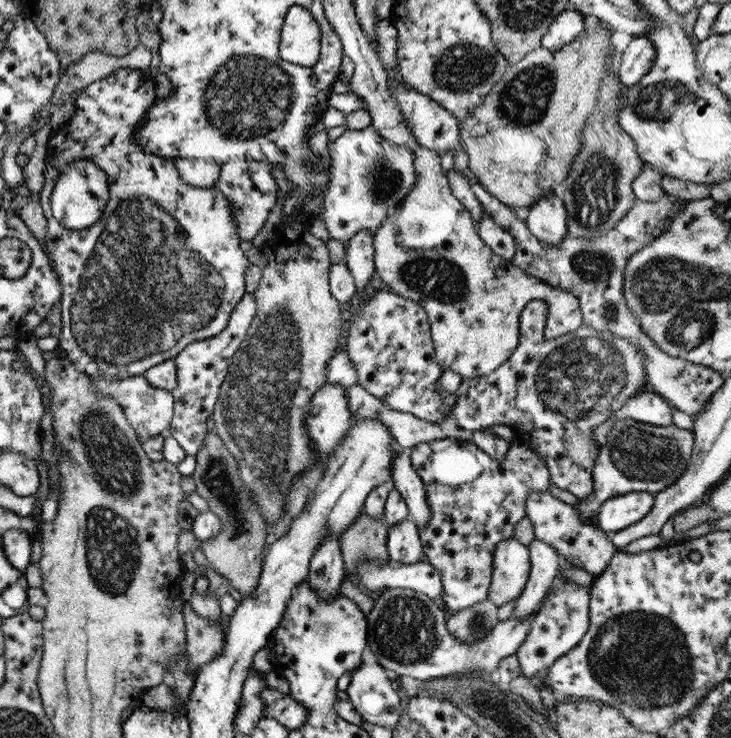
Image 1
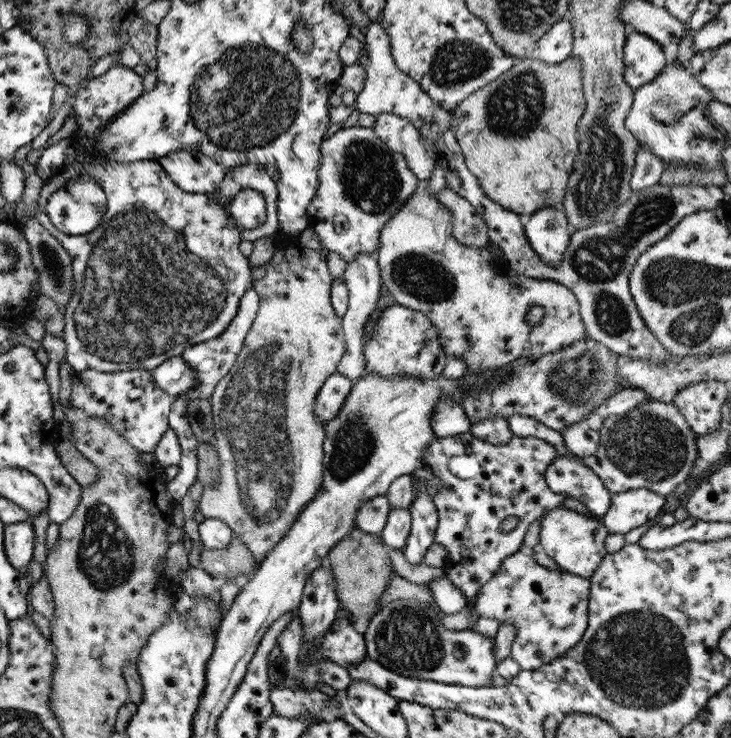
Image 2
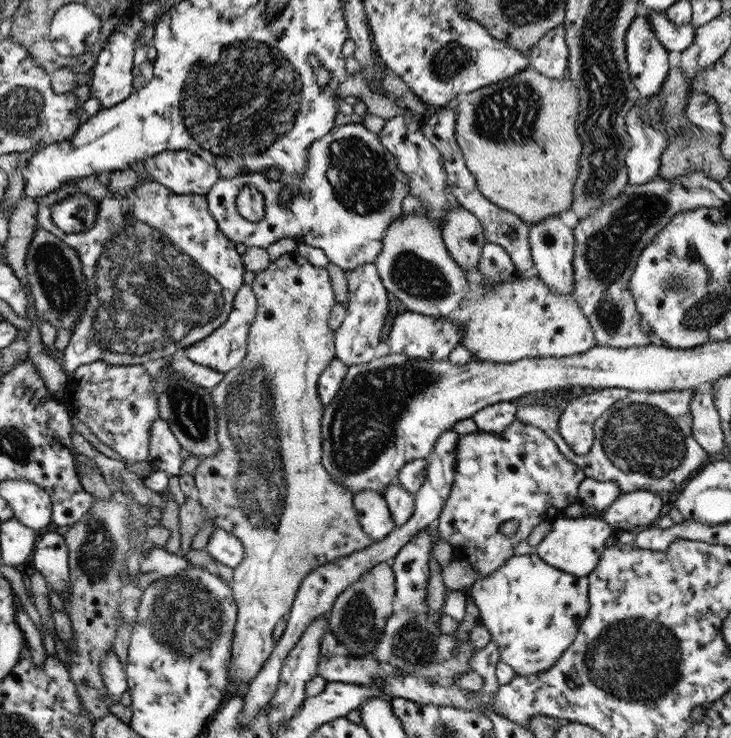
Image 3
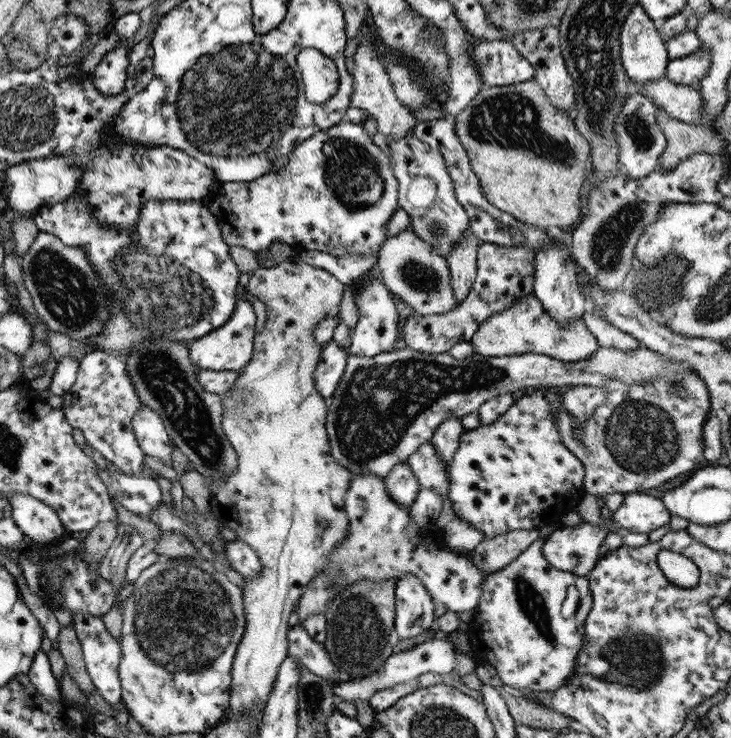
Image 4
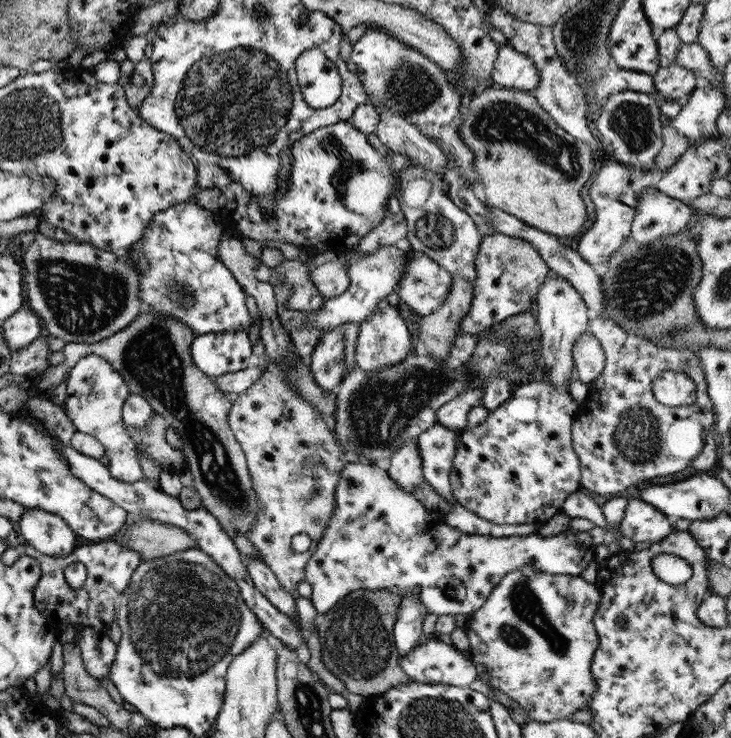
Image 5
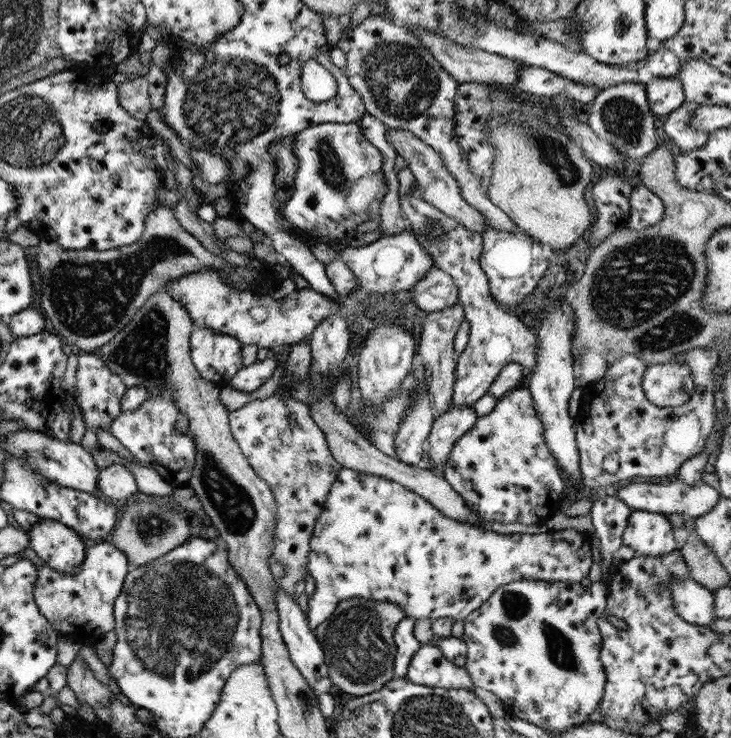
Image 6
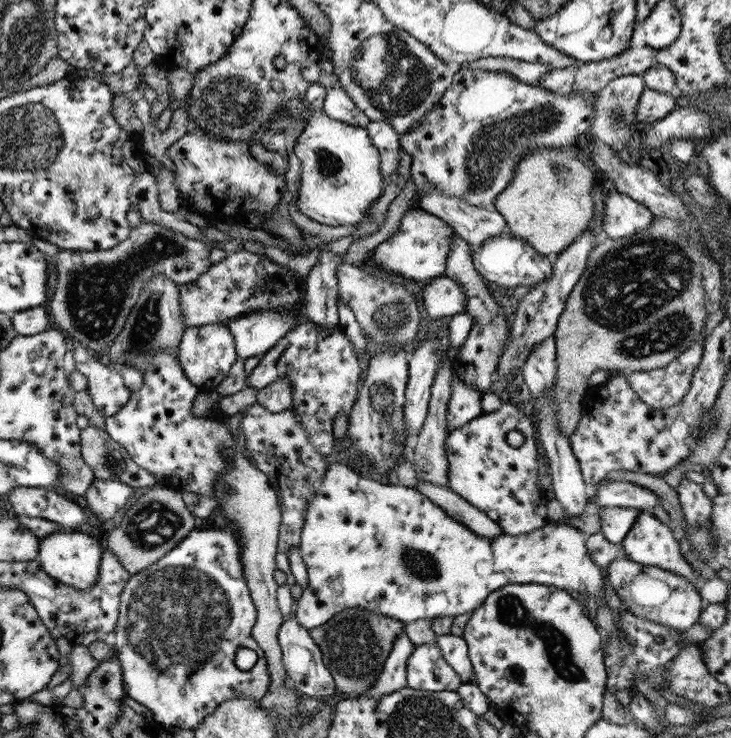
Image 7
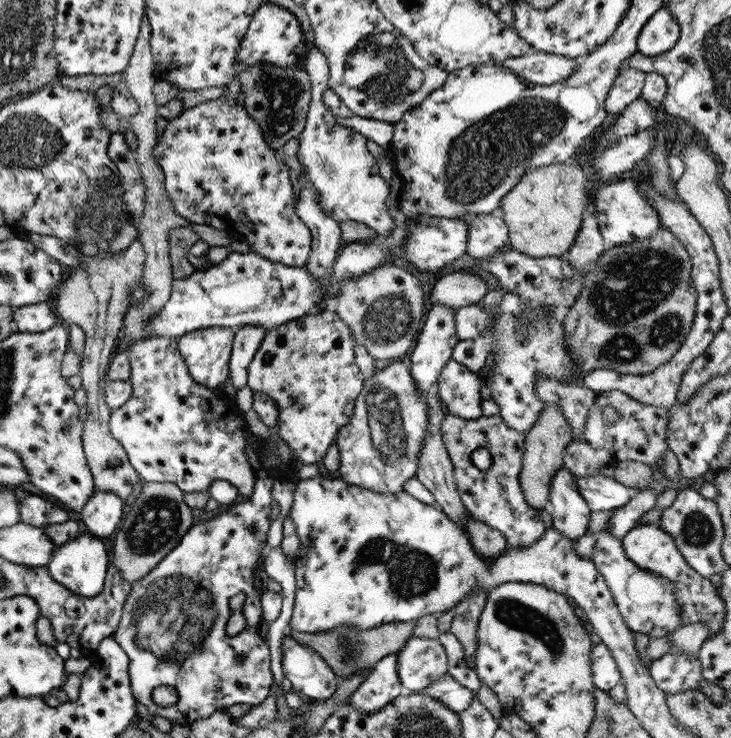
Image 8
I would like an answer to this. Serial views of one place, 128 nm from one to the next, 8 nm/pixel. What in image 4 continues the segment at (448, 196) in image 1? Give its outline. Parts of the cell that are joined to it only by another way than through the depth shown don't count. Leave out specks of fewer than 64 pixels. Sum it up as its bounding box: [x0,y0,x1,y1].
[376,226,599,362]

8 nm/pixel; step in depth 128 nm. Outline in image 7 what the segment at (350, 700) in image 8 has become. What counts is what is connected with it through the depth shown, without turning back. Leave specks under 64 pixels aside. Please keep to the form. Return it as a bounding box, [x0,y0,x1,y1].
[362,632,414,700]

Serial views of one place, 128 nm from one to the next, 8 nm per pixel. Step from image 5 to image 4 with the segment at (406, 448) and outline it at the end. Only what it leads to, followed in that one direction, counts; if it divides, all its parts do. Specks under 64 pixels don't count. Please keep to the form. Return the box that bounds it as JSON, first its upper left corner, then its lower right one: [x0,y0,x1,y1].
[383,461,421,506]

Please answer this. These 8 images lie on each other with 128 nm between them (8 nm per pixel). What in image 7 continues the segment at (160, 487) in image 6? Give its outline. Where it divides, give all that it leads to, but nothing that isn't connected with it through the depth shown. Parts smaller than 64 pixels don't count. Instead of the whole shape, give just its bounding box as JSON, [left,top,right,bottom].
[79,426,158,488]

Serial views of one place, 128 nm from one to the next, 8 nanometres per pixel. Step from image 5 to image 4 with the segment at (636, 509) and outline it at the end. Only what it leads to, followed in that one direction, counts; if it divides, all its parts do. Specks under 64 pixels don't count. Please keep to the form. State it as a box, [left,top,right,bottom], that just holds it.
[608,493,669,534]

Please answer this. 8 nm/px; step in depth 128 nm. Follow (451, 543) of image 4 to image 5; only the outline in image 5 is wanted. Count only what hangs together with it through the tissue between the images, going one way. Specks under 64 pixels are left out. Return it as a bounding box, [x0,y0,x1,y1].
[417,421,538,537]

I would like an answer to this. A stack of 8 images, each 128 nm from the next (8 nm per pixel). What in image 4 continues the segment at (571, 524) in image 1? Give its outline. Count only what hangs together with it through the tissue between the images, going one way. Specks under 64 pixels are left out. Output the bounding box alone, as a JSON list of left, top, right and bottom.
[540,523,610,576]

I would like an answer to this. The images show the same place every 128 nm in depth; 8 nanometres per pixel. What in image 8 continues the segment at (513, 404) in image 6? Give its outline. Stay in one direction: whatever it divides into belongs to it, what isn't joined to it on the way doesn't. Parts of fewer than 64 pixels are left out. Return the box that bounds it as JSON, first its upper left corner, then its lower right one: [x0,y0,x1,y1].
[439,413,544,548]

